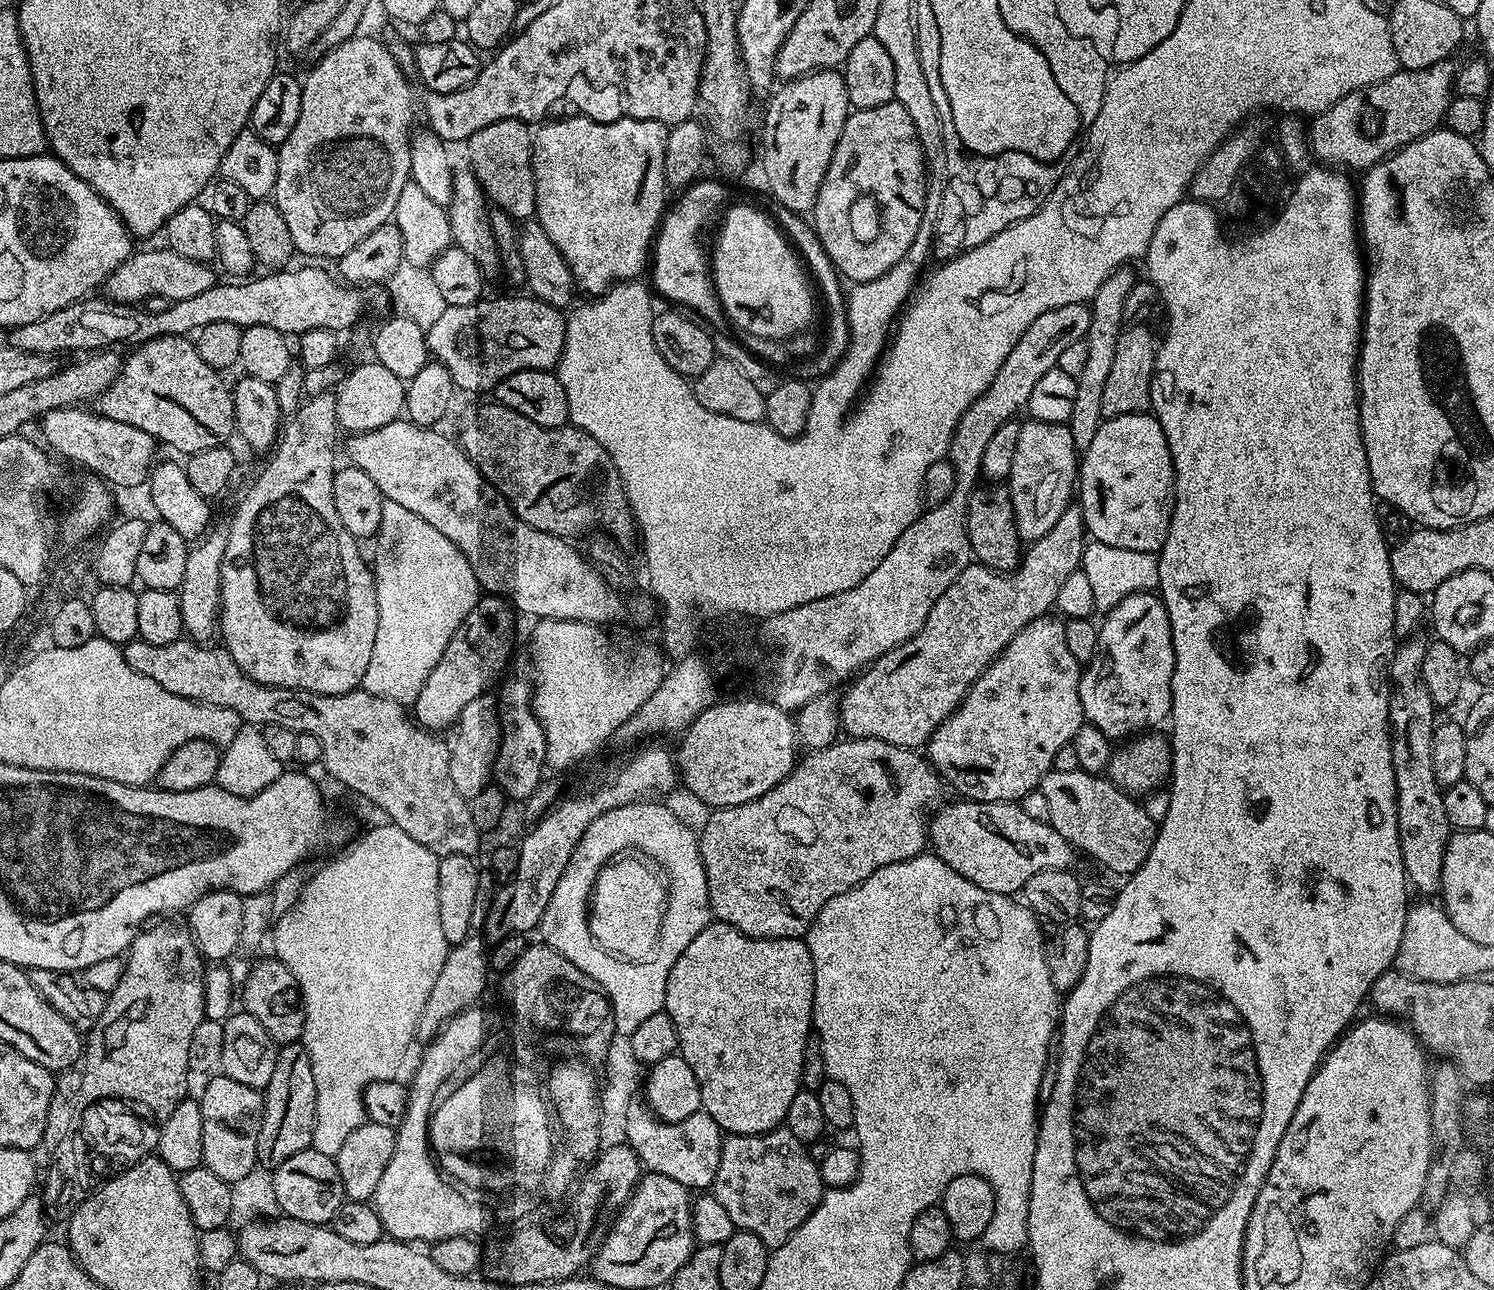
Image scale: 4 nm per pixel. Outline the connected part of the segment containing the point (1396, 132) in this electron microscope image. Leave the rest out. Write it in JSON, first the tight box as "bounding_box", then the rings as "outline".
{"bounding_box":[1307,59,1457,170],"outline":[[[1451,59],[1438,62],[1434,66],[1426,66],[1422,70],[1405,68],[1396,71],[1393,76],[1387,76],[1382,82],[1362,86],[1350,94],[1346,94],[1334,106],[1324,112],[1318,112],[1311,117],[1307,129],[1308,145],[1311,155],[1324,166],[1335,166],[1340,170],[1360,168],[1367,170],[1373,164],[1378,164],[1391,156],[1400,148],[1405,148],[1410,142],[1436,131],[1444,123],[1444,115],[1450,106],[1454,95],[1457,65]]]}

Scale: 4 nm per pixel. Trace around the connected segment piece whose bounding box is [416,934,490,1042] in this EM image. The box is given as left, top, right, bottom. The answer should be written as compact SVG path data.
M469 934L462 942L451 945L446 962L442 962L438 979L430 989L430 998L426 998L422 1018L418 1018L417 1037L424 1042L431 1040L459 1012L473 1007L488 984L488 976L490 977L490 948L483 935Z

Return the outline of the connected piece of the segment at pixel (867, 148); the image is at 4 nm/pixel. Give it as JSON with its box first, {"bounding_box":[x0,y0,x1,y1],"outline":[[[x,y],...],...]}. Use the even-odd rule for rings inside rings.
{"bounding_box":[810,100,926,282],"outline":[[[892,100],[882,106],[873,108],[857,108],[849,111],[846,118],[846,126],[842,126],[842,138],[838,138],[838,146],[834,146],[834,154],[830,158],[830,166],[822,178],[822,184],[816,194],[816,204],[810,213],[811,223],[814,225],[818,238],[826,250],[826,254],[834,262],[836,271],[848,282],[859,282],[861,280],[873,280],[886,270],[890,270],[910,250],[910,242],[918,234],[918,226],[922,222],[924,213],[924,193],[926,191],[926,165],[924,162],[924,151],[918,142],[918,130],[914,130],[914,122],[910,122],[910,114],[906,114],[905,108],[897,100]]]}

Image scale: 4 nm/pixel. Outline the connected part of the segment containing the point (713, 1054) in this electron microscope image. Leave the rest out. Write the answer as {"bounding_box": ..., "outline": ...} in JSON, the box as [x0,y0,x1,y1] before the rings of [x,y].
{"bounding_box":[664,922,814,1134],"outline":[[[713,922],[707,924],[682,950],[678,962],[668,975],[666,982],[666,1002],[664,1011],[668,1012],[677,1030],[678,1055],[685,1060],[694,1070],[694,1078],[698,1078],[698,1086],[702,1094],[701,1109],[707,1112],[714,1122],[718,1122],[721,1133],[724,1134],[762,1134],[772,1132],[775,1128],[783,1125],[786,1118],[786,1110],[790,1110],[790,1101],[794,1094],[802,1090],[800,1083],[800,1071],[802,1070],[802,1058],[806,1050],[806,1038],[813,1035],[812,1007],[814,1006],[814,958],[810,958],[810,950],[803,939],[795,936],[783,936],[777,940],[759,940],[753,936],[742,934],[734,926]]]}

